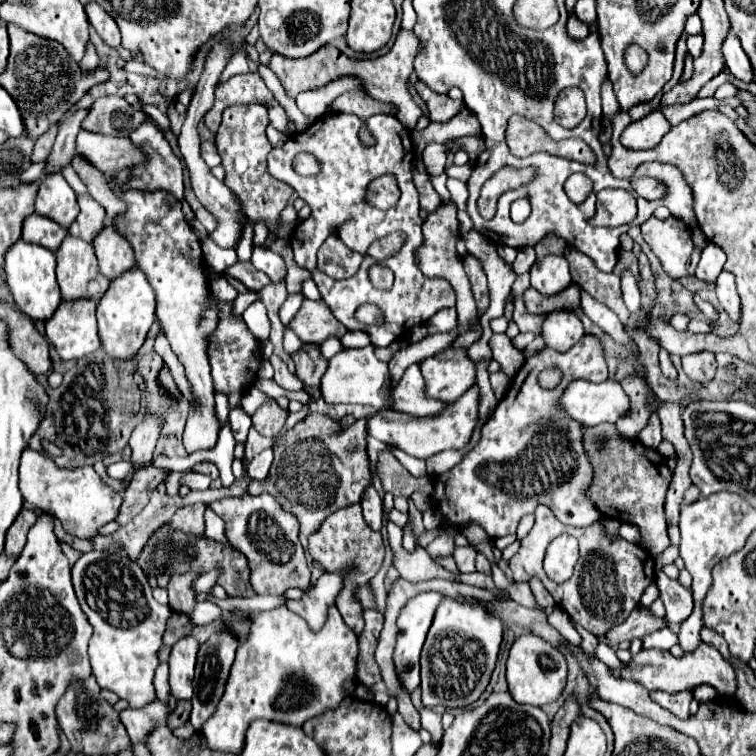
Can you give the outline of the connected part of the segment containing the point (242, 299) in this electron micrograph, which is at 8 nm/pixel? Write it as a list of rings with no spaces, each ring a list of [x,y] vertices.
[[[242,293],[242,295],[238,295],[236,299],[234,299],[234,313],[242,313],[250,303],[254,303],[254,301],[258,301],[260,299],[260,295],[258,293]]]

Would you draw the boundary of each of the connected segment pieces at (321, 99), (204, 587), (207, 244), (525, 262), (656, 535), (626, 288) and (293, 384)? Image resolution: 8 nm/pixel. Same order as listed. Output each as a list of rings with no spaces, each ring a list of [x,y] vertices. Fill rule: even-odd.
[[[342,77],[336,79],[332,83],[328,83],[326,87],[318,89],[318,91],[306,91],[306,93],[298,93],[296,95],[296,105],[302,113],[308,117],[322,117],[326,107],[344,91],[362,91],[362,85],[358,79],[354,77]]]
[[[214,569],[204,575],[201,575],[196,581],[193,582],[193,590],[196,595],[200,595],[200,593],[206,593],[212,589],[214,585],[216,585],[216,581],[218,579],[218,575],[220,574],[219,569]]]
[[[210,237],[202,239],[202,253],[206,255],[206,263],[218,273],[224,273],[230,265],[238,261],[236,251],[232,247],[218,247]]]
[[[524,247],[518,251],[518,255],[512,264],[512,270],[516,275],[529,272],[532,265],[535,263],[535,260],[536,253],[534,247]]]
[[[618,435],[610,439],[610,451],[596,453],[592,447],[588,449],[588,457],[594,465],[594,481],[588,491],[592,503],[606,517],[636,525],[640,529],[640,547],[652,557],[658,557],[666,547],[670,547],[664,517],[664,495],[672,475],[666,467],[666,459],[658,451],[642,447],[642,443],[622,441]]]
[[[624,269],[622,275],[622,297],[624,297],[624,303],[628,307],[630,313],[638,313],[638,307],[640,307],[640,291],[638,291],[638,283],[636,283],[636,277],[630,269]]]
[[[272,355],[268,361],[270,361],[272,367],[274,367],[274,381],[276,381],[280,387],[284,387],[284,389],[288,389],[288,391],[300,391],[300,389],[302,389],[302,381],[296,379],[296,377],[288,371],[286,363],[284,363],[278,355]]]

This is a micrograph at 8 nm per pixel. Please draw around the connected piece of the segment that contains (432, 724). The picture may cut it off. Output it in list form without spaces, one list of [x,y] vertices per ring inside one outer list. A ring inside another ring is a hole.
[[[422,709],[420,711],[420,719],[422,719],[422,727],[428,729],[432,735],[440,735],[442,737],[442,723],[440,723],[440,715],[434,713],[432,709]]]

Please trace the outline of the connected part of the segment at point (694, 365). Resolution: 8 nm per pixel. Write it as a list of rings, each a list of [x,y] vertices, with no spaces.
[[[702,351],[702,353],[692,353],[692,355],[684,355],[682,357],[682,367],[684,373],[692,379],[692,381],[710,381],[716,375],[716,357],[710,351]]]

